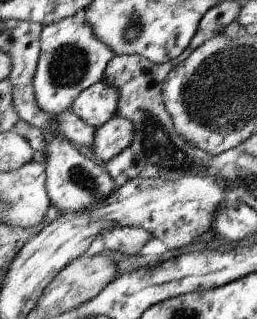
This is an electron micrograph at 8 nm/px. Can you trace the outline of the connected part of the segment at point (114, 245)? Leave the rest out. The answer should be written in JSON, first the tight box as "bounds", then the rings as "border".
{"bounds":[100,225,153,256],"border":[[[116,225],[113,229],[105,229],[100,236],[105,243],[106,252],[120,251],[124,256],[139,255],[147,241],[153,239],[145,229]]]}

